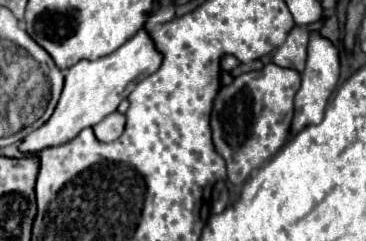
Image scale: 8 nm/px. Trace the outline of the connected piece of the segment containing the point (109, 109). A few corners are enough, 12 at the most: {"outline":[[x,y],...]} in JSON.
{"outline":[[146,30],[66,70],[50,120],[22,154],[70,142],[156,72]]}

